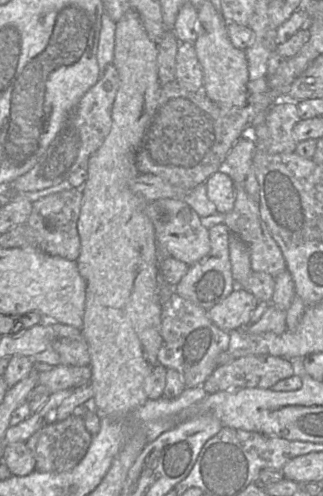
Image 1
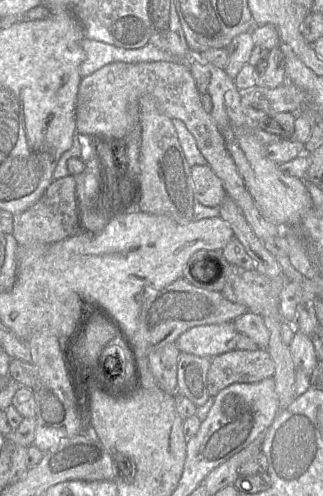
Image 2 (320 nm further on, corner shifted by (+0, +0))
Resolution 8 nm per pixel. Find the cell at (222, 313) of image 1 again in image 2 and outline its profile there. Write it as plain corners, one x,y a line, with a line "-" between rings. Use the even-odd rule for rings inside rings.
234,322
195,326
175,343
180,352
213,358
236,349
238,334

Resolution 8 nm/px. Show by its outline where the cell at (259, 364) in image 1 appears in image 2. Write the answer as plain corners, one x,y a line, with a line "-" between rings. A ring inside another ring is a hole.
234,349
211,359
207,375
208,393
215,397
233,383
256,383
273,377
274,373
275,364
267,349

